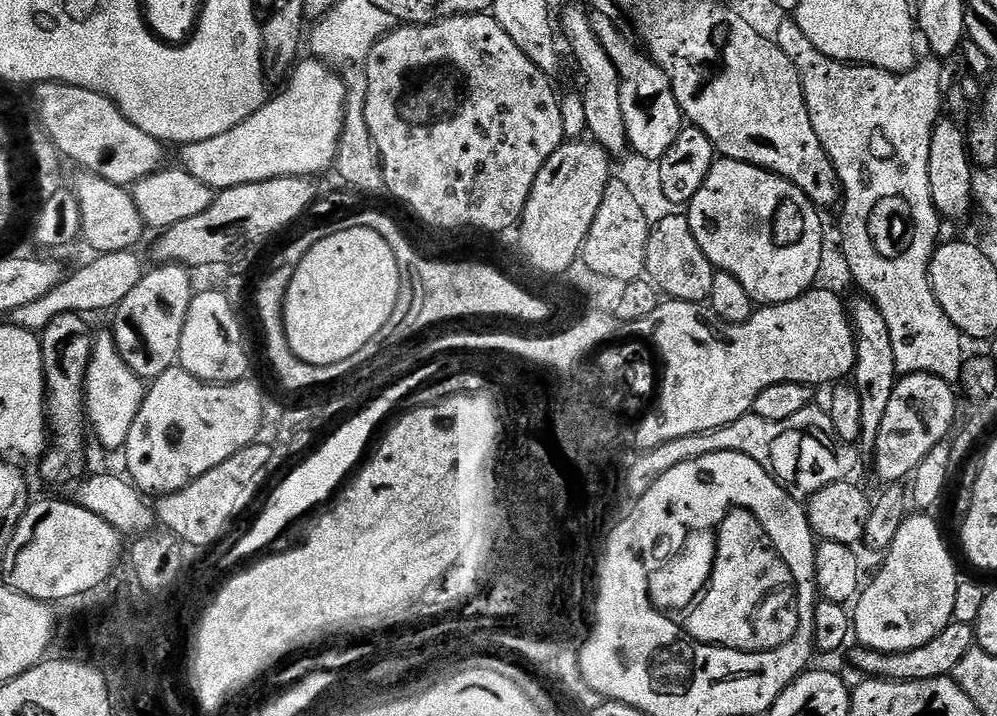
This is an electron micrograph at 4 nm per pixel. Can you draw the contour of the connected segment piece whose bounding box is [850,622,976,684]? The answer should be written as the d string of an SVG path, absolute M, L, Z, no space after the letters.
M948 624L928 645L905 652L876 652L874 649L856 646L852 652L851 667L865 677L877 680L895 680L901 684L915 680L933 680L943 676L951 677L962 658L976 642L976 630L971 624Z

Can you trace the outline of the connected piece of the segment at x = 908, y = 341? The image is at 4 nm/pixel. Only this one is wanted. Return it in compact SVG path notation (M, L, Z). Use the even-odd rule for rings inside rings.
M784 18L784 21L777 26L774 39L776 45L782 50L782 54L786 54L786 58L790 58L790 62L794 62L794 66L798 70L800 81L804 87L806 110L810 114L810 122L814 126L814 134L818 134L820 145L826 150L826 154L836 171L836 177L840 179L844 213L838 216L838 223L844 235L844 250L846 260L850 266L852 283L856 288L860 287L864 291L861 293L875 304L876 308L881 312L882 318L885 319L886 326L889 328L890 342L893 344L897 373L925 372L949 382L959 381L960 371L966 359L966 352L964 352L965 341L954 326L954 322L950 322L950 318L946 318L946 310L942 310L942 306L934 294L932 279L928 273L928 267L932 264L932 255L936 252L942 240L942 237L940 237L942 217L935 208L934 199L932 199L930 192L929 159L931 136L934 134L936 124L942 119L940 110L942 112L945 107L945 89L942 84L942 74L945 65L939 59L929 58L930 60L921 59L908 72L854 70L853 65L845 64L839 60L831 60L826 54L818 51L814 46L814 42L810 42L810 38L806 38L806 34L802 34L802 30L797 26L795 19L792 18Z

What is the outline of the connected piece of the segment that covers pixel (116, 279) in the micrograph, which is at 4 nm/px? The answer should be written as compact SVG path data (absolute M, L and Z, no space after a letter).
M129 250L126 252L102 252L99 253L89 264L84 264L76 273L65 275L50 294L42 294L38 302L29 302L27 306L18 306L10 314L11 323L17 324L31 332L40 334L56 315L76 312L89 314L88 312L107 312L115 310L139 280L145 276L146 265L140 261L139 251Z

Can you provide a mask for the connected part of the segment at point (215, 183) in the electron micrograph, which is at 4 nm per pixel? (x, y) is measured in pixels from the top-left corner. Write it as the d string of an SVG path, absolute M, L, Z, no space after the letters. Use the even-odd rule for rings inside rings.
M301 59L292 68L283 85L284 92L277 96L275 93L246 122L226 130L226 134L218 134L218 138L183 145L179 163L184 171L213 190L223 190L283 176L316 178L319 172L331 169L343 132L347 90L338 73L323 61L307 59Z

